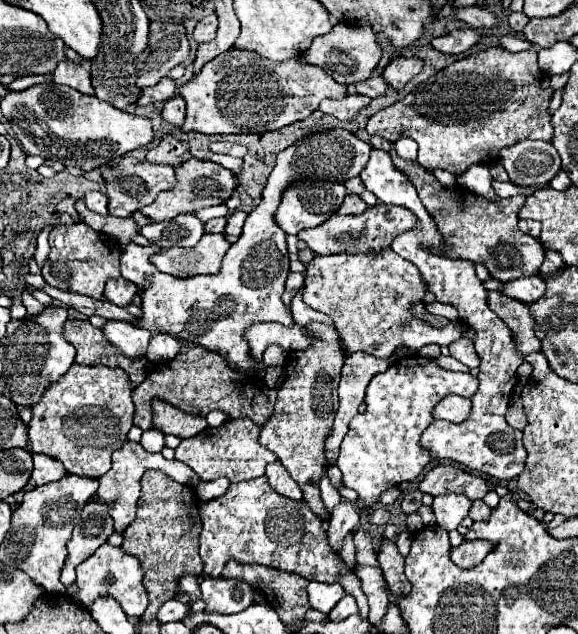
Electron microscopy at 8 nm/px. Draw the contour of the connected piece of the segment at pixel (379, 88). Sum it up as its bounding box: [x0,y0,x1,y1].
[355,77,387,99]

